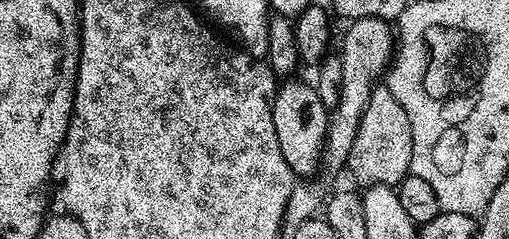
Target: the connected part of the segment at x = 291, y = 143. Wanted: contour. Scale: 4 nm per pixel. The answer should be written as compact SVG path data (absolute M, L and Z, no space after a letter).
M286 78L277 85L272 106L272 126L276 126L276 142L280 142L280 154L294 171L295 177L310 178L315 175L314 163L319 163L326 143L326 126L330 112L320 102L320 94L313 83L305 84L299 78Z

